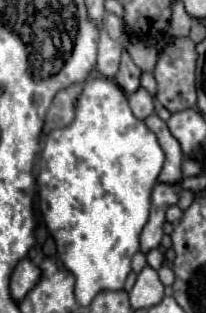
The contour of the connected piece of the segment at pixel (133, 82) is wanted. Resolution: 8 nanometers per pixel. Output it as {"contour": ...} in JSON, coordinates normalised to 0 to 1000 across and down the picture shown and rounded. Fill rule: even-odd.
{"contour":[[[602,169],[592,176],[592,201],[583,201],[583,220],[573,220],[573,240],[563,240],[563,265],[612,291],[612,297],[641,297],[650,284],[680,278],[680,220],[641,201],[631,176]]]}

